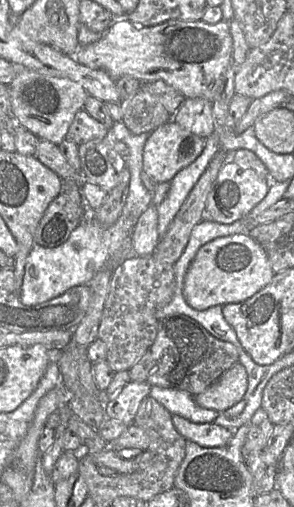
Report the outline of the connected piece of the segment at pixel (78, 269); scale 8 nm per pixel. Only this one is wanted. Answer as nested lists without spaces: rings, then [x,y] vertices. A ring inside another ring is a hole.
[[[115,121],[113,123],[113,126],[111,127],[111,129],[109,130],[109,133],[111,135],[111,137],[115,140],[121,141],[123,143],[125,143],[125,145],[128,148],[128,155],[127,155],[127,159],[126,159],[126,167],[129,169],[129,174],[130,174],[130,179],[129,179],[129,189],[128,189],[128,194],[127,194],[127,198],[125,201],[125,204],[123,206],[122,212],[119,216],[119,218],[117,219],[117,221],[107,227],[101,226],[99,225],[95,220],[92,219],[91,217],[91,211],[90,211],[90,216],[86,219],[84,219],[70,234],[69,238],[60,246],[55,247],[55,248],[45,248],[42,247],[38,244],[34,244],[34,246],[32,247],[27,260],[26,260],[26,265],[25,265],[25,273],[24,273],[24,277],[23,277],[23,283],[21,286],[21,289],[18,293],[18,296],[21,300],[21,302],[24,305],[27,306],[35,306],[35,305],[39,305],[42,304],[46,301],[49,301],[55,297],[58,297],[60,295],[62,295],[63,293],[65,293],[67,290],[71,289],[72,287],[75,286],[79,286],[79,285],[88,285],[89,282],[92,280],[92,278],[96,275],[97,272],[99,272],[101,269],[103,269],[104,267],[106,267],[109,263],[109,261],[111,260],[111,258],[114,255],[117,255],[117,262],[119,263],[119,261],[122,261],[124,259],[126,259],[129,256],[136,256],[132,253],[132,249],[131,249],[131,234],[132,234],[132,230],[139,218],[139,216],[152,204],[152,199],[153,199],[153,194],[150,193],[143,185],[142,181],[141,181],[141,172],[143,170],[143,149],[144,149],[144,145],[145,142],[149,136],[149,133],[142,133],[139,135],[133,134],[132,132],[129,131],[129,129],[125,126],[125,124],[122,121]]]

